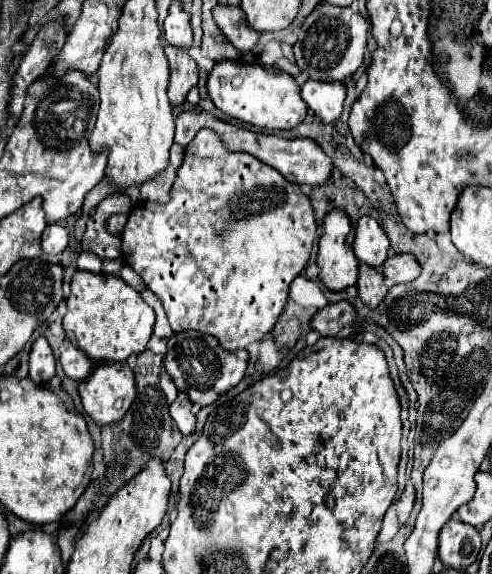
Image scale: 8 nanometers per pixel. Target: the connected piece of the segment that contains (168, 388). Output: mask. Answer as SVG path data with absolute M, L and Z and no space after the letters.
M164 370L160 372L160 386L162 386L164 394L168 394L168 400L170 400L170 402L174 402L176 394L178 394L178 388L174 386L174 380L172 380Z

